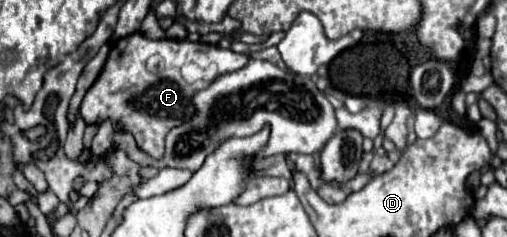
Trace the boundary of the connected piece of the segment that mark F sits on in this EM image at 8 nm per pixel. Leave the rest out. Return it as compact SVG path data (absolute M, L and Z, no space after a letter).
M135 32L111 46L101 74L81 102L81 118L85 120L85 124L103 124L109 118L117 128L133 134L137 146L143 152L161 160L165 150L165 136L171 128L181 126L183 122L189 122L193 118L195 106L191 104L191 98L199 90L207 88L207 82L187 84L183 80L181 66L187 62L215 62L221 74L229 74L243 68L247 64L247 56L219 48L215 44L171 38L151 40L141 32Z

